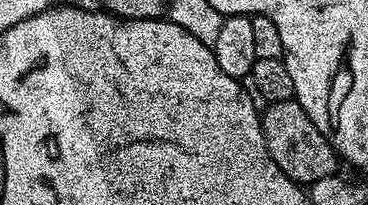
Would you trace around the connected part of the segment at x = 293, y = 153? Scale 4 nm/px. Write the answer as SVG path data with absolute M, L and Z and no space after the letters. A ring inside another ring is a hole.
M296 98L269 103L261 117L261 128L275 165L279 165L279 169L283 169L283 173L287 173L287 177L291 177L296 183L308 185L338 170L337 152L330 145L327 136L315 129L315 121L307 117L305 110L297 104Z

